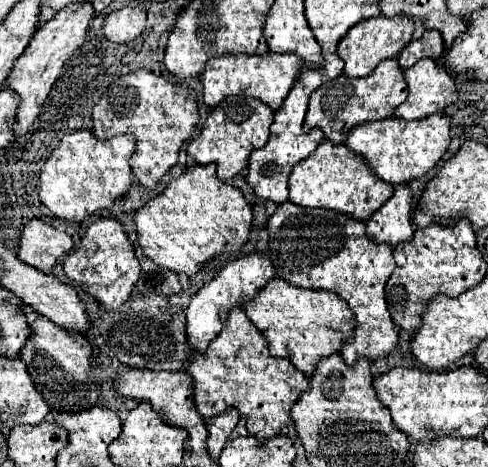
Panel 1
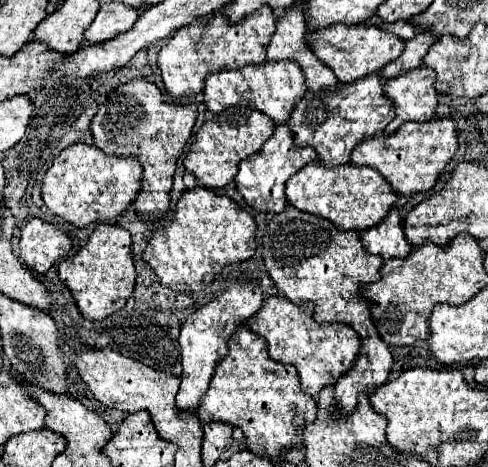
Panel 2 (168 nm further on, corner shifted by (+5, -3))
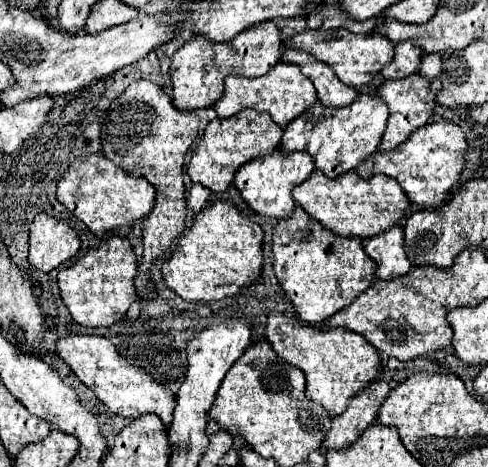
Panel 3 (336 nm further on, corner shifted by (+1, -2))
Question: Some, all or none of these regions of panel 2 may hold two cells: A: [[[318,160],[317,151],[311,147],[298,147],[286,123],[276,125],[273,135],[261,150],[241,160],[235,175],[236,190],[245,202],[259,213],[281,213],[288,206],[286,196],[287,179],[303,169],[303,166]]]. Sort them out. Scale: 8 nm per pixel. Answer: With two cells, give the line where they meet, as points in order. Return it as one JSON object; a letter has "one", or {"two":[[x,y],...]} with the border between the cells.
{"A":"one"}

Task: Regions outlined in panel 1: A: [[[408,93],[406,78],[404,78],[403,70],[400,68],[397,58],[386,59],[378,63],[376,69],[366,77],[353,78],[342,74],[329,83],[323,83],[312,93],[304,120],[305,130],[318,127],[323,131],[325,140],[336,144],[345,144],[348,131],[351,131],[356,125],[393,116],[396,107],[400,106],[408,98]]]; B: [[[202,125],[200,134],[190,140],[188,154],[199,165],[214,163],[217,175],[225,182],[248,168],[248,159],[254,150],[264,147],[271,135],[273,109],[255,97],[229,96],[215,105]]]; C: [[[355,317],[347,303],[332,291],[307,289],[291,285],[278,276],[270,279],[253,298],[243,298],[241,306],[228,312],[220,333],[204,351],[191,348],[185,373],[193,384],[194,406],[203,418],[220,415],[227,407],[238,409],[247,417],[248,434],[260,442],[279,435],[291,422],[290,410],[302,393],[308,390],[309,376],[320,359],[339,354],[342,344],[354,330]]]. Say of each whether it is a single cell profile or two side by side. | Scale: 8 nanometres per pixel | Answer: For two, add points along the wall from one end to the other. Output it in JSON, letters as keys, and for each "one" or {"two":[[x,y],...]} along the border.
{"A":"one","B":"one","C":{"two":[[241,306],[246,316],[263,336],[268,353],[271,356],[286,357],[308,376]]}}

